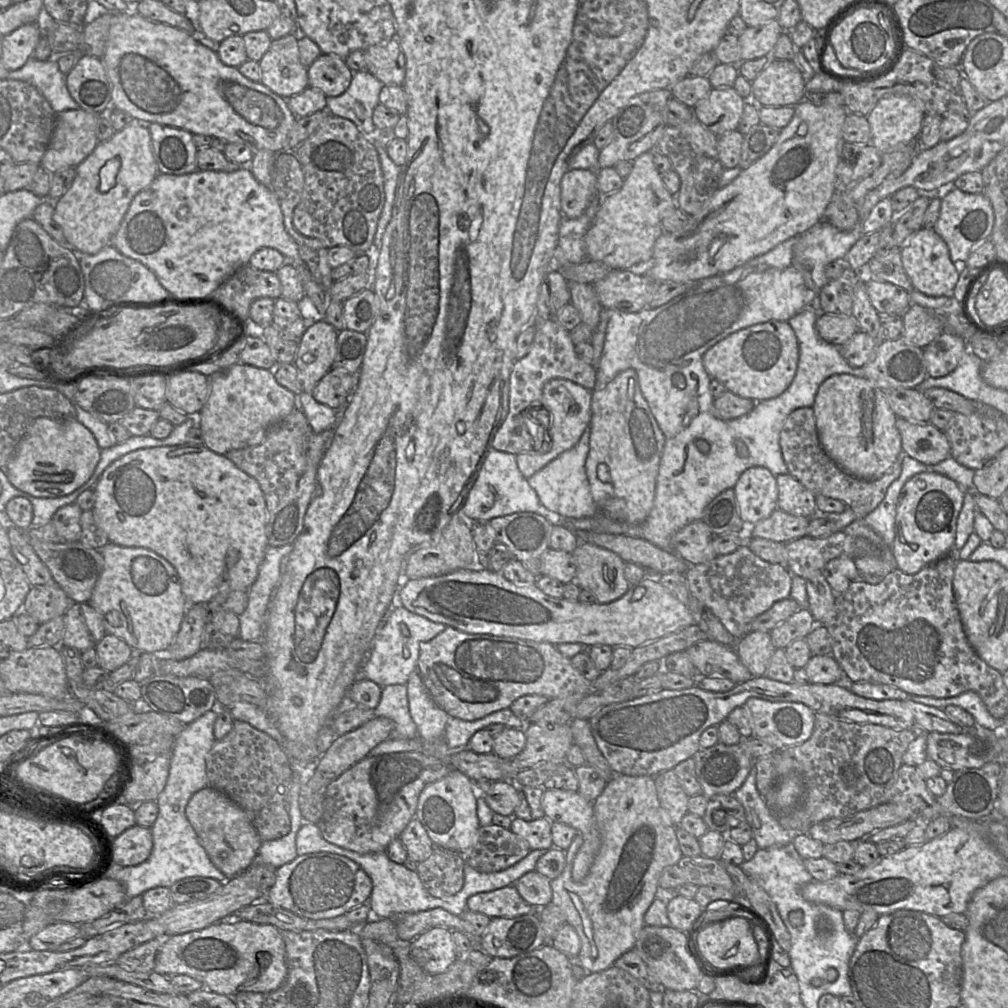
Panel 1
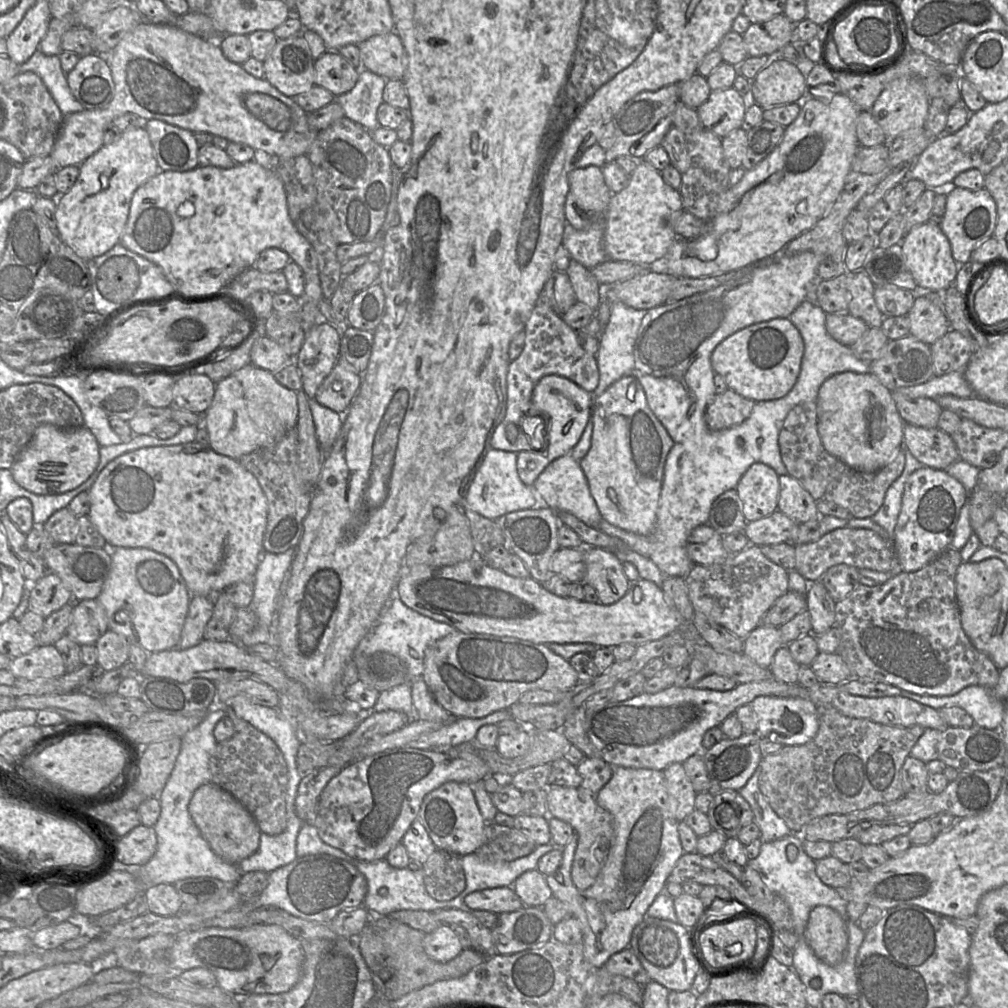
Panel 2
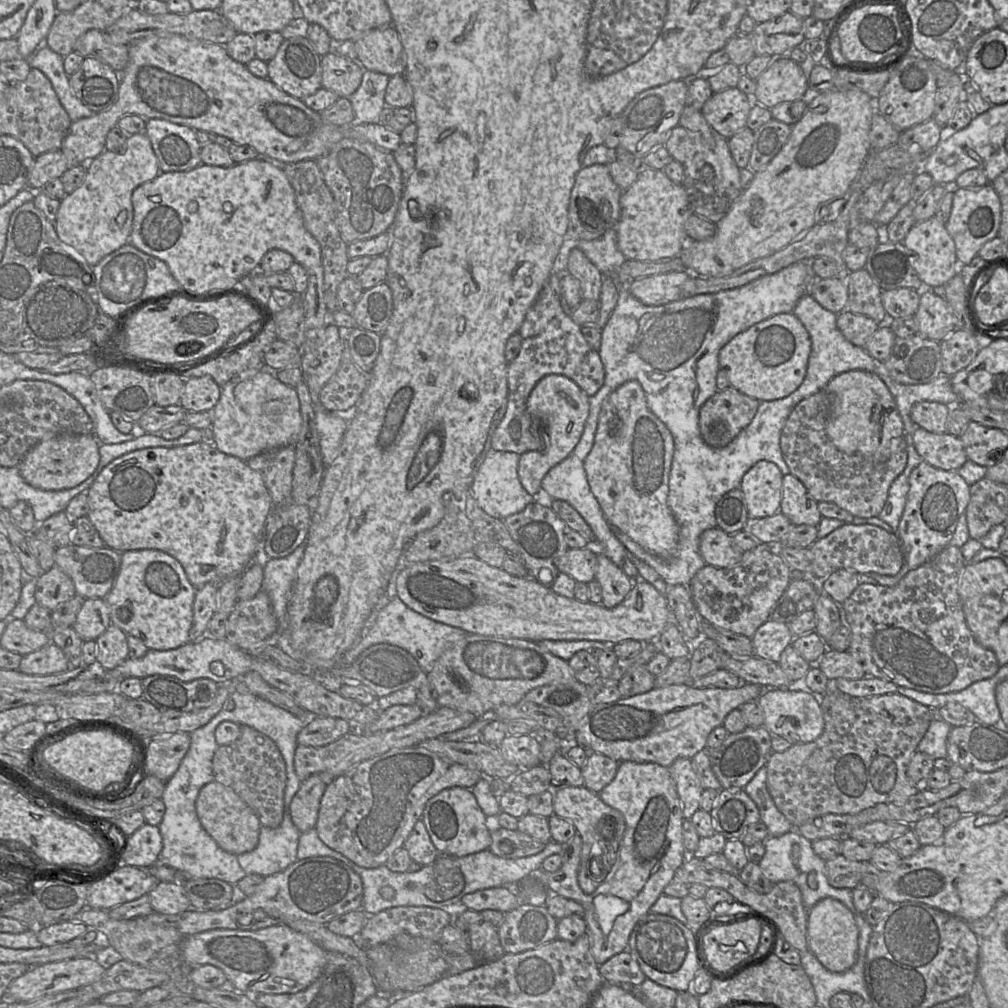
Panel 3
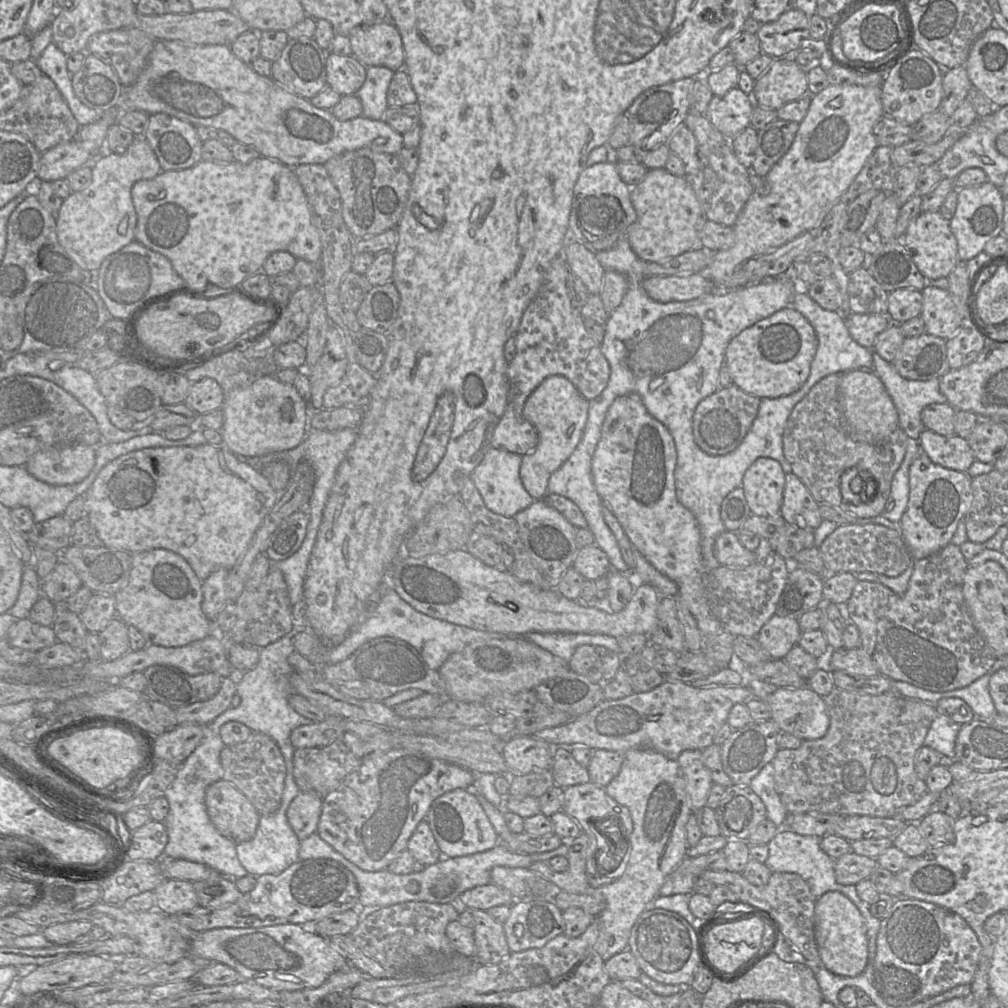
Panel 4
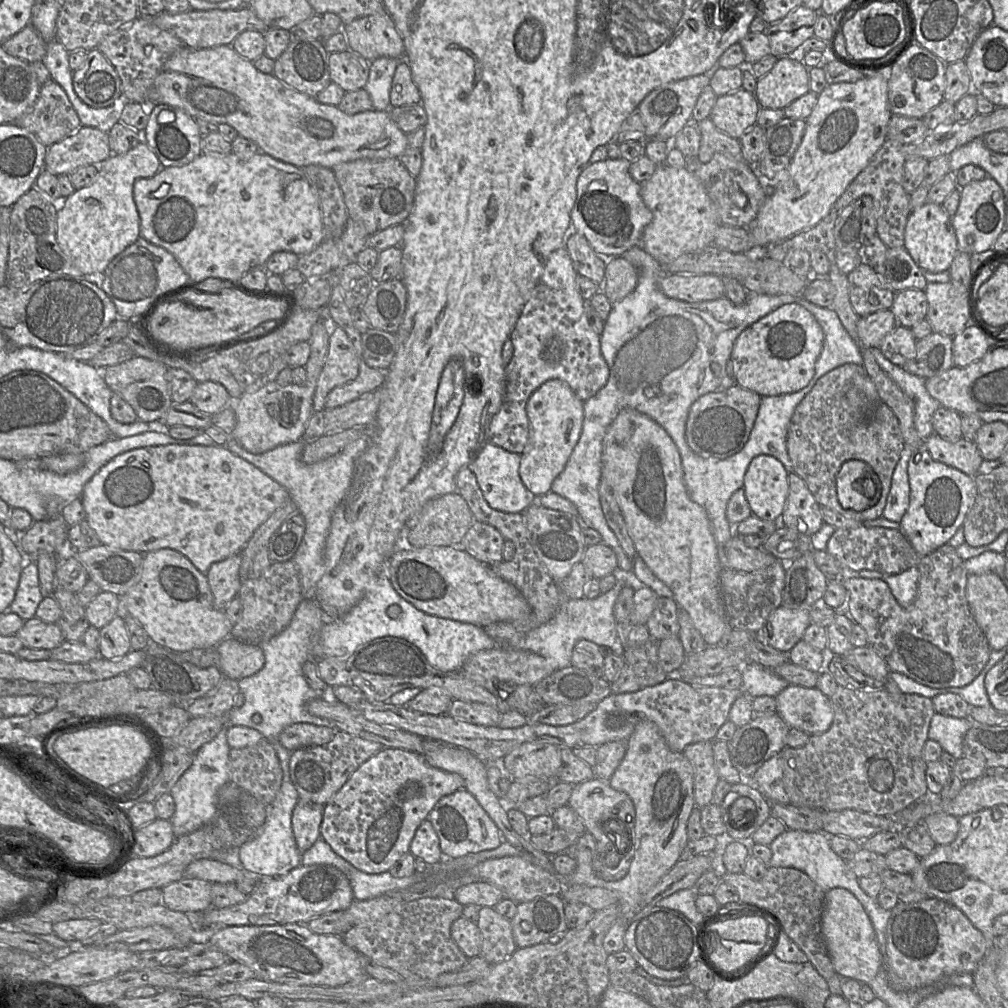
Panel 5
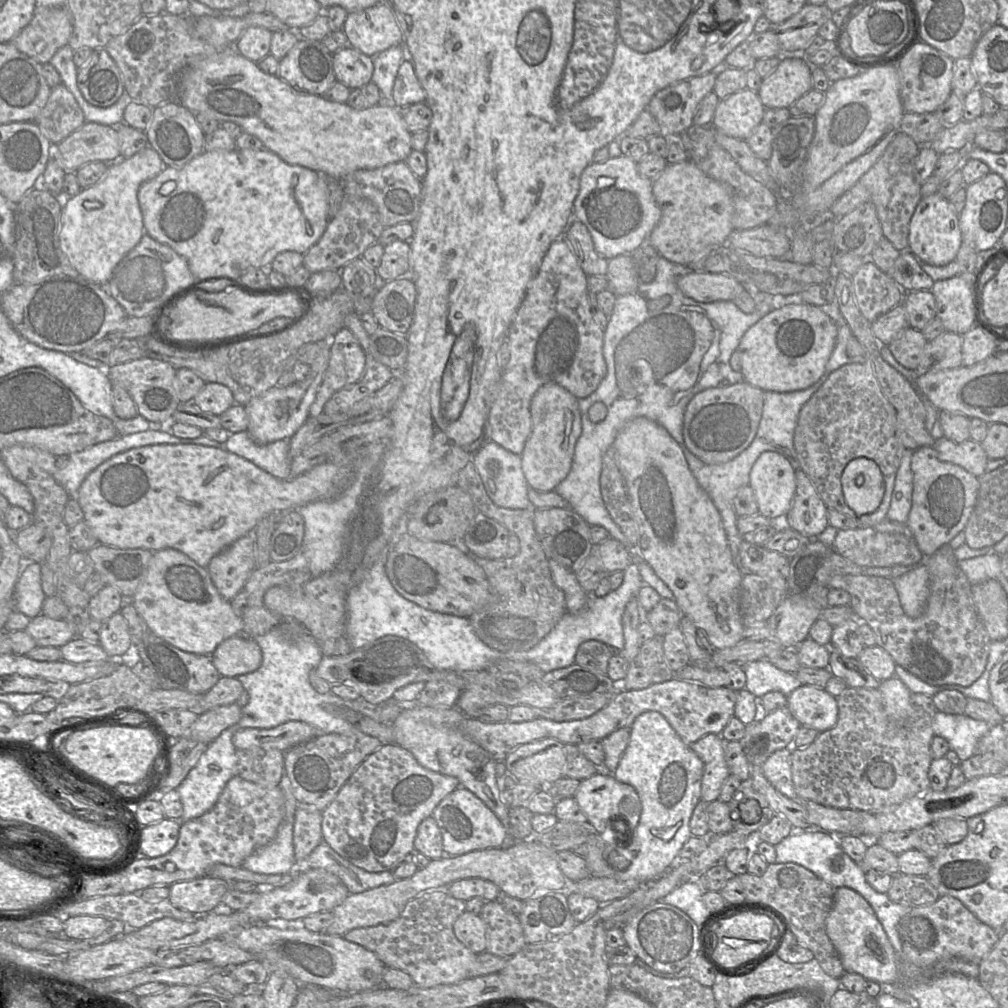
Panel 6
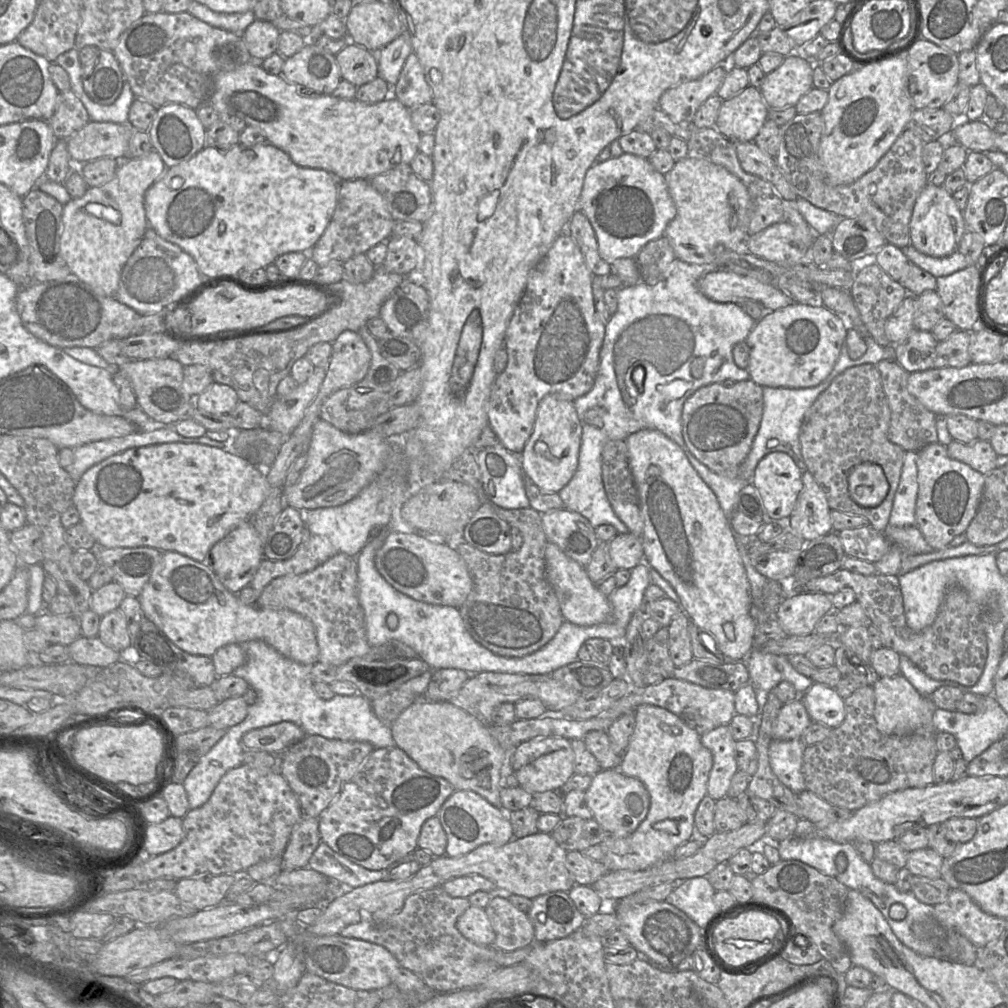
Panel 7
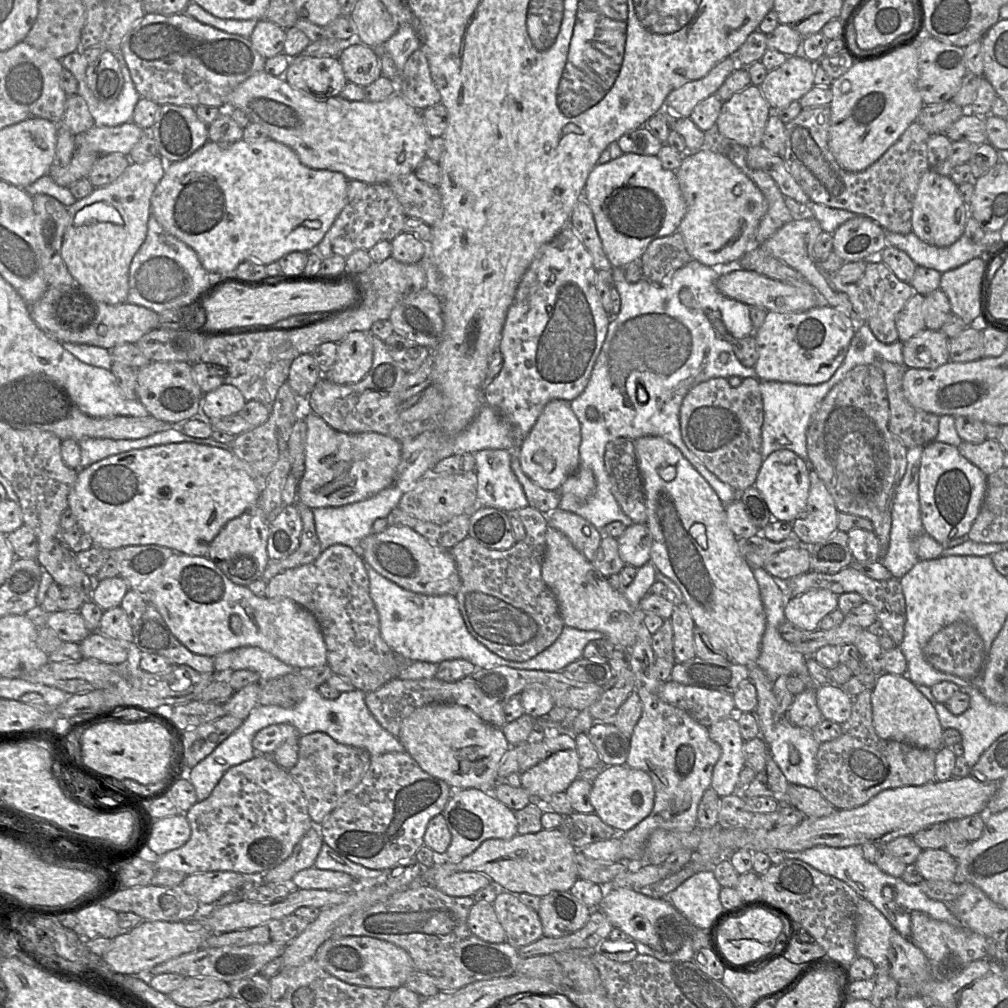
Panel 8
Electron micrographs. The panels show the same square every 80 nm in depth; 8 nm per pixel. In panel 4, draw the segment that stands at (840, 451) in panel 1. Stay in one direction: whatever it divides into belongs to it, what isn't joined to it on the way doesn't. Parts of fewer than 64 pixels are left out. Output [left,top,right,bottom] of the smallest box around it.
[839,370,899,444]

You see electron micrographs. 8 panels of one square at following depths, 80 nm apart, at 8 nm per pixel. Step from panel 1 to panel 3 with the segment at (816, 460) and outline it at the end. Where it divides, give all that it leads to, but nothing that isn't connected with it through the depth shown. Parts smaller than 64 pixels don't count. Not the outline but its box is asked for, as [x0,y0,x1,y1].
[780,390,909,517]

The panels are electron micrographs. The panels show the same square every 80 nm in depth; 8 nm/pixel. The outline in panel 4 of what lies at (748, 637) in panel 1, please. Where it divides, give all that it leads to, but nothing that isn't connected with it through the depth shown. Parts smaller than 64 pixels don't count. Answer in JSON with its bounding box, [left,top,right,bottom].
[757,614,801,659]

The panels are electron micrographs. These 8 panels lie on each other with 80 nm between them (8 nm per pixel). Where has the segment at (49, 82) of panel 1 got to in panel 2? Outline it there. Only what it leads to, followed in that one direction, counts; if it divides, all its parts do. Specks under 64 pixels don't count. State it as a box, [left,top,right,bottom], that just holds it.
[19,49,85,117]

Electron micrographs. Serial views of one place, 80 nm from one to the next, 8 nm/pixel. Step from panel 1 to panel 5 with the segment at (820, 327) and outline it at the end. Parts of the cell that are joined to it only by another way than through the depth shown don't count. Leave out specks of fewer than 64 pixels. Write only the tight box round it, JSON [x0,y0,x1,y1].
[857,309,897,348]

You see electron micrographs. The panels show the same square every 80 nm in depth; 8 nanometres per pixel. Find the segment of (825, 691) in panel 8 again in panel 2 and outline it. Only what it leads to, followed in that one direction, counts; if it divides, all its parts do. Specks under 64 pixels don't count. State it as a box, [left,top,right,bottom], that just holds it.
[751,696,819,746]

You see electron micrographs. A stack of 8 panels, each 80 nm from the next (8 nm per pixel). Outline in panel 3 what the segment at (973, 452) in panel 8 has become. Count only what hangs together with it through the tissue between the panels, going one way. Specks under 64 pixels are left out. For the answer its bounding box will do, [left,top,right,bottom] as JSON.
[910,427,968,471]

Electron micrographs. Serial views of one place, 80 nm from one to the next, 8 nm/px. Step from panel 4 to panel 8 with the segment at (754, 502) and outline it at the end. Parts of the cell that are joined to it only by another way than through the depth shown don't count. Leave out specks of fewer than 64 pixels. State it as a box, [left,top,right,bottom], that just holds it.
[754,450,810,523]

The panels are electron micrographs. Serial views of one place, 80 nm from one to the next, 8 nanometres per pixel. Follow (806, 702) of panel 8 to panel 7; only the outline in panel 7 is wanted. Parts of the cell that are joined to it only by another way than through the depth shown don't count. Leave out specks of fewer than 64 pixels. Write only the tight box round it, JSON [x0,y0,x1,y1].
[772,699,812,740]

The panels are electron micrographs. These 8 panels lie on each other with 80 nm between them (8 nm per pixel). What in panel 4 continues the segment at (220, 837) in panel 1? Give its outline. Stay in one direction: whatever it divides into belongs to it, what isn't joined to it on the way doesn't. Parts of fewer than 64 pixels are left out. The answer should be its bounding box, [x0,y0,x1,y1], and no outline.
[205,779,261,844]

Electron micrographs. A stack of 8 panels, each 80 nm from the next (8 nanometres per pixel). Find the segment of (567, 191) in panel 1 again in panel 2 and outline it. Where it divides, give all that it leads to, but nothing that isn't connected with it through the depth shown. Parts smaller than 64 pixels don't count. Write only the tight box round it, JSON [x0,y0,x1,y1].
[564,166,612,230]

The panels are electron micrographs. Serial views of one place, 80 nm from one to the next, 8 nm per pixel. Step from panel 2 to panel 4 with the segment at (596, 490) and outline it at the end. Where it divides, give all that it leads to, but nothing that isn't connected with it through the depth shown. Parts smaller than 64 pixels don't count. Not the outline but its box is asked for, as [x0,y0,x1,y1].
[592,393,722,637]

